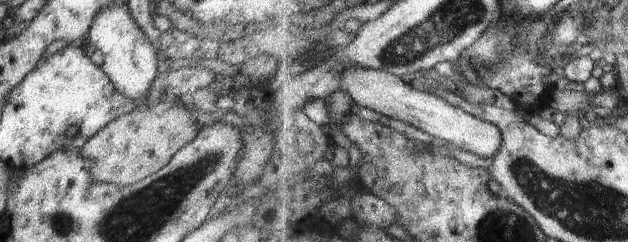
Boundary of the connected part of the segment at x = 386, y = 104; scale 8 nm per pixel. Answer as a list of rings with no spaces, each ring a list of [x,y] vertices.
[[[349,67],[342,76],[342,88],[350,92],[355,102],[362,107],[399,119],[482,158],[495,158],[503,146],[504,132],[496,124],[473,116],[463,108],[450,104],[443,97],[416,90],[411,83],[405,83],[396,74],[377,69]]]

